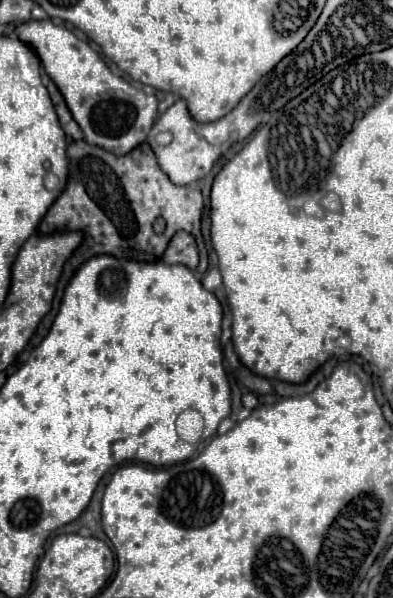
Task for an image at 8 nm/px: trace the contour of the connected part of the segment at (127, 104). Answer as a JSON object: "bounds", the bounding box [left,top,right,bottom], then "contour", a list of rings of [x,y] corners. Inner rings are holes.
{"bounds":[16,19,158,155],"contour":[[[52,19],[24,21],[16,27],[16,35],[36,51],[46,73],[64,95],[72,117],[84,131],[90,145],[98,145],[116,155],[126,155],[136,145],[146,141],[158,115],[156,95],[148,95],[142,89],[132,87],[122,77],[114,75],[104,59],[84,39],[78,39],[64,25],[54,25]]]}

